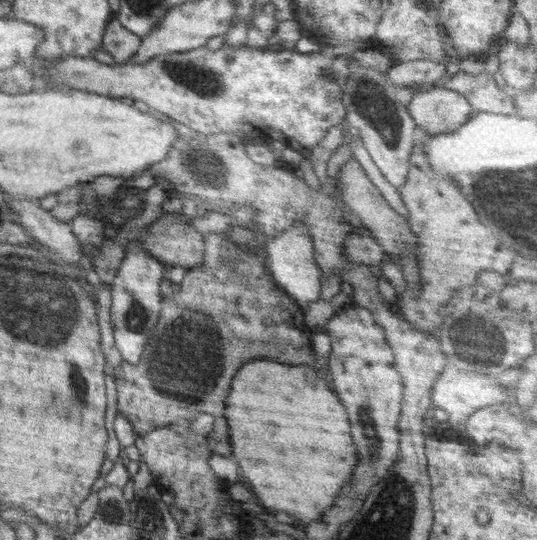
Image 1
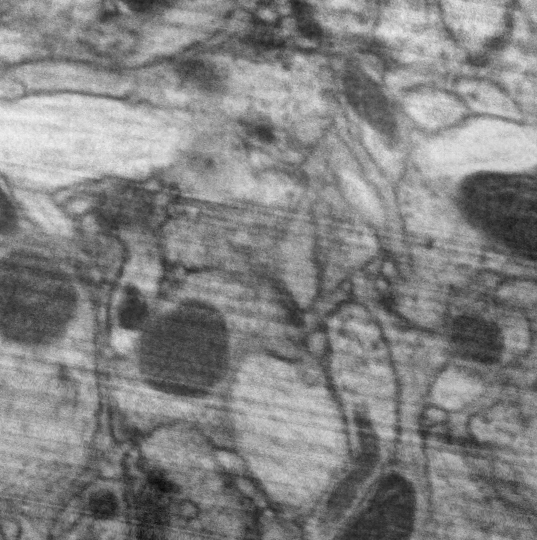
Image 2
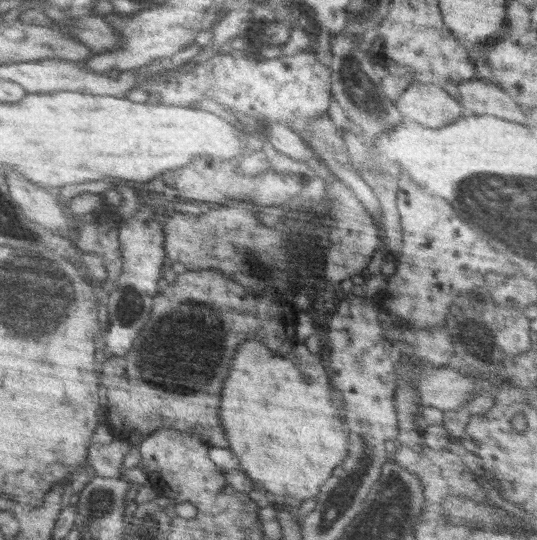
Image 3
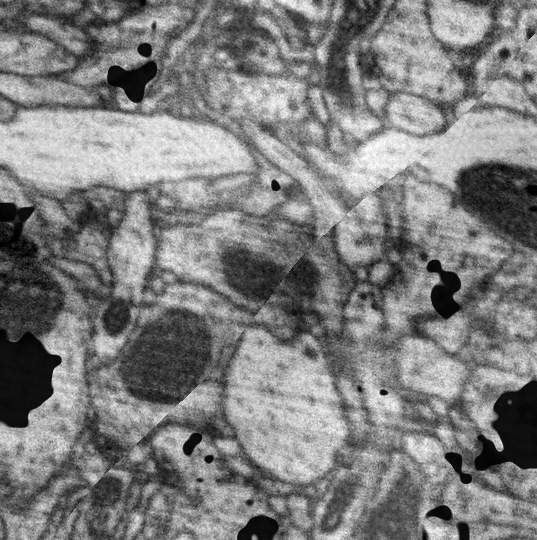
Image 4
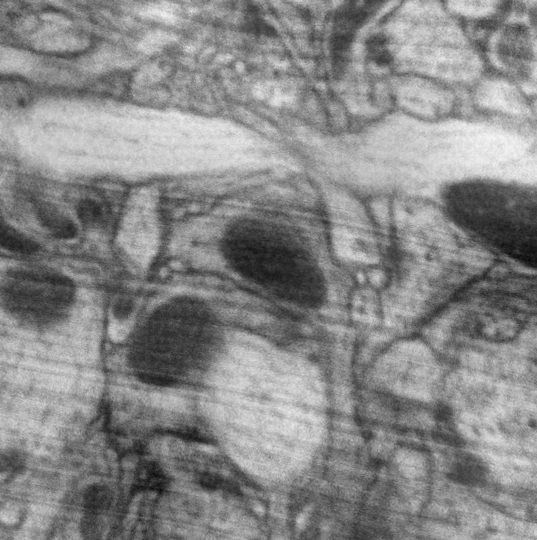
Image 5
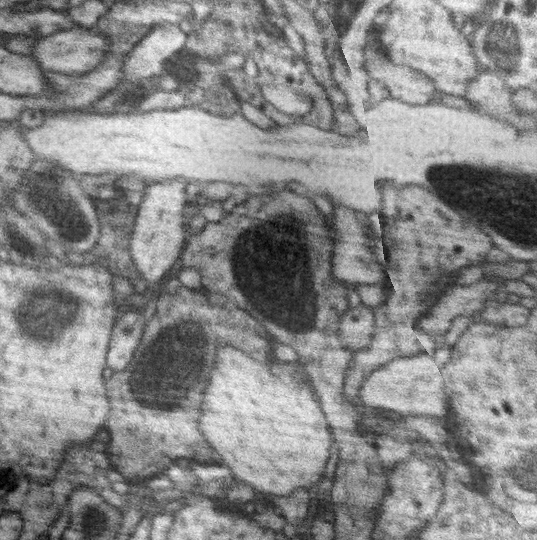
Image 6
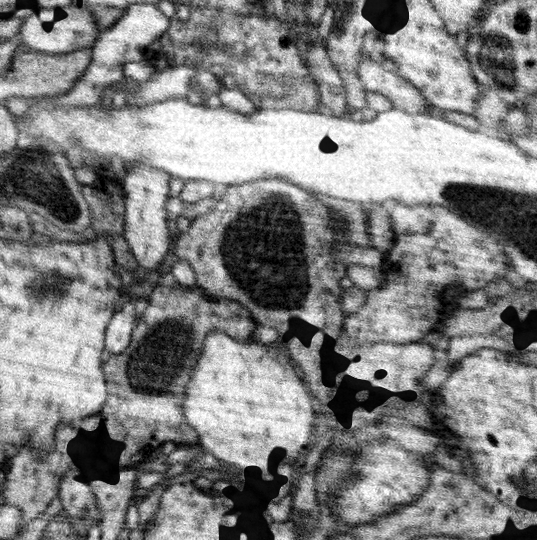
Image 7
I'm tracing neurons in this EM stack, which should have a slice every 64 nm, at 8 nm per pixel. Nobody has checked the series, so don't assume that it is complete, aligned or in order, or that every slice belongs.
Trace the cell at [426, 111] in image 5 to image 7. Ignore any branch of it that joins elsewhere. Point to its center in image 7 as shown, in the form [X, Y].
[403, 94]

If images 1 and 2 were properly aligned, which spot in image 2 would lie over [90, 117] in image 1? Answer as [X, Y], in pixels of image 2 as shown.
[90, 118]

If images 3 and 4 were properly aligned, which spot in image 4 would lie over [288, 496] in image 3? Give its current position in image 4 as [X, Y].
[298, 485]

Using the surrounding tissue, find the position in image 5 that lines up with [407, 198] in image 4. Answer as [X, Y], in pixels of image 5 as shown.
[398, 210]

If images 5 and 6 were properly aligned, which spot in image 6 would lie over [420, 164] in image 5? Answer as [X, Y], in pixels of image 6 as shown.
[410, 149]

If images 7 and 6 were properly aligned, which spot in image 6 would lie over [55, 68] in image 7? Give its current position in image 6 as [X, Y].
[79, 86]

